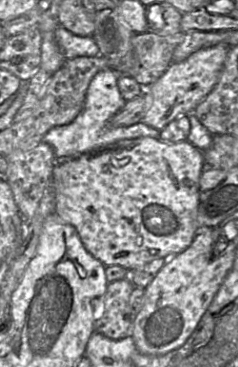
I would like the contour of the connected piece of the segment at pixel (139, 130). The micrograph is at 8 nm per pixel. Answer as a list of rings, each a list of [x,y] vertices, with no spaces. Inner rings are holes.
[[[110,68],[99,71],[88,86],[84,105],[78,116],[71,123],[53,127],[44,135],[42,141],[51,146],[58,163],[83,153],[104,149],[124,139],[159,138],[160,131],[143,122],[127,127],[111,127],[108,124],[110,118],[121,110],[127,102],[118,89],[117,78],[118,74]]]

